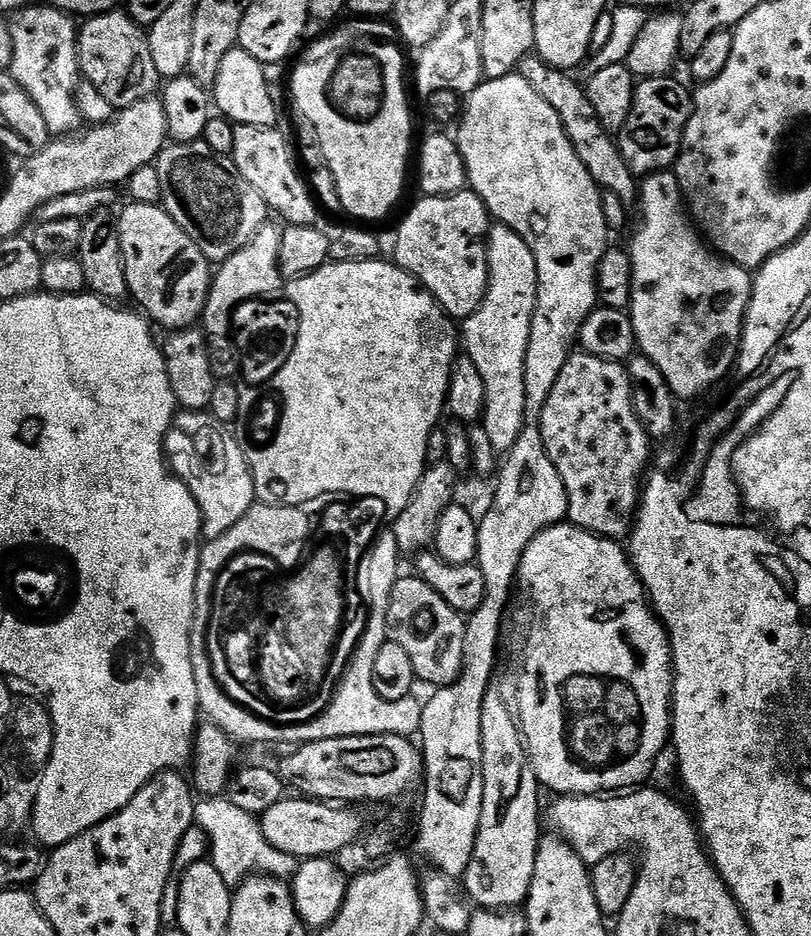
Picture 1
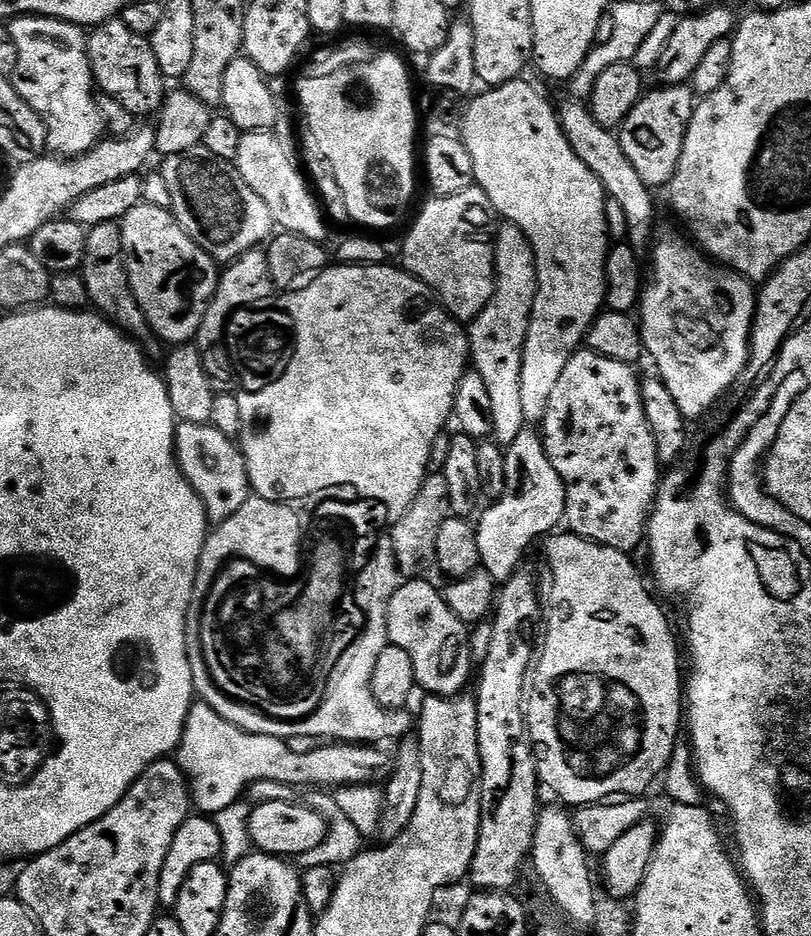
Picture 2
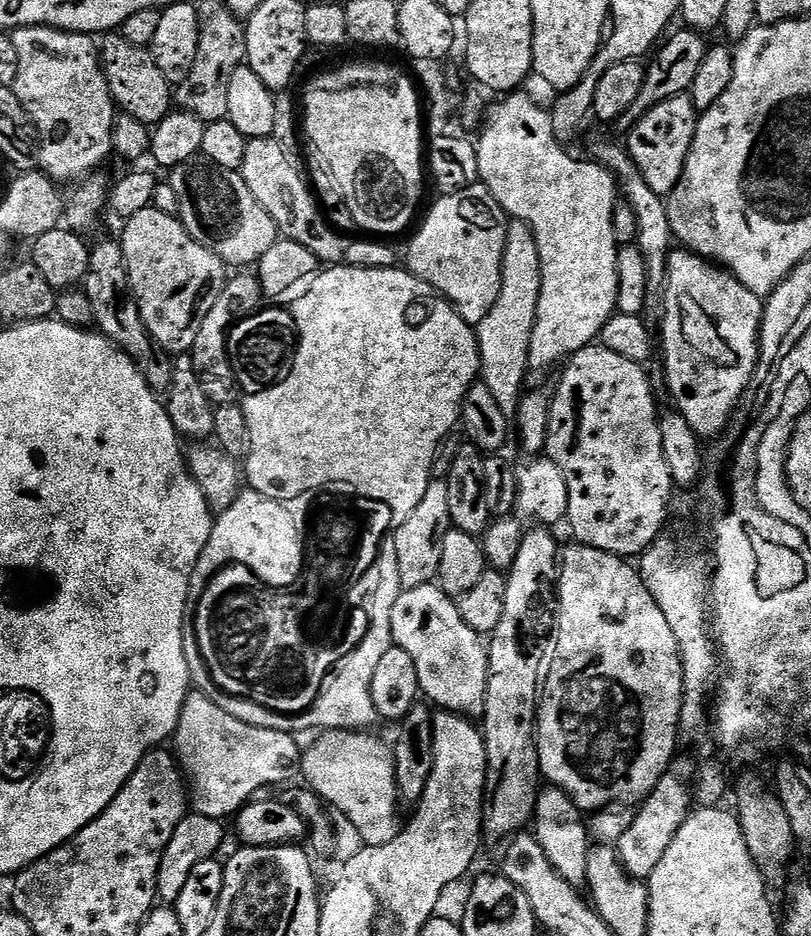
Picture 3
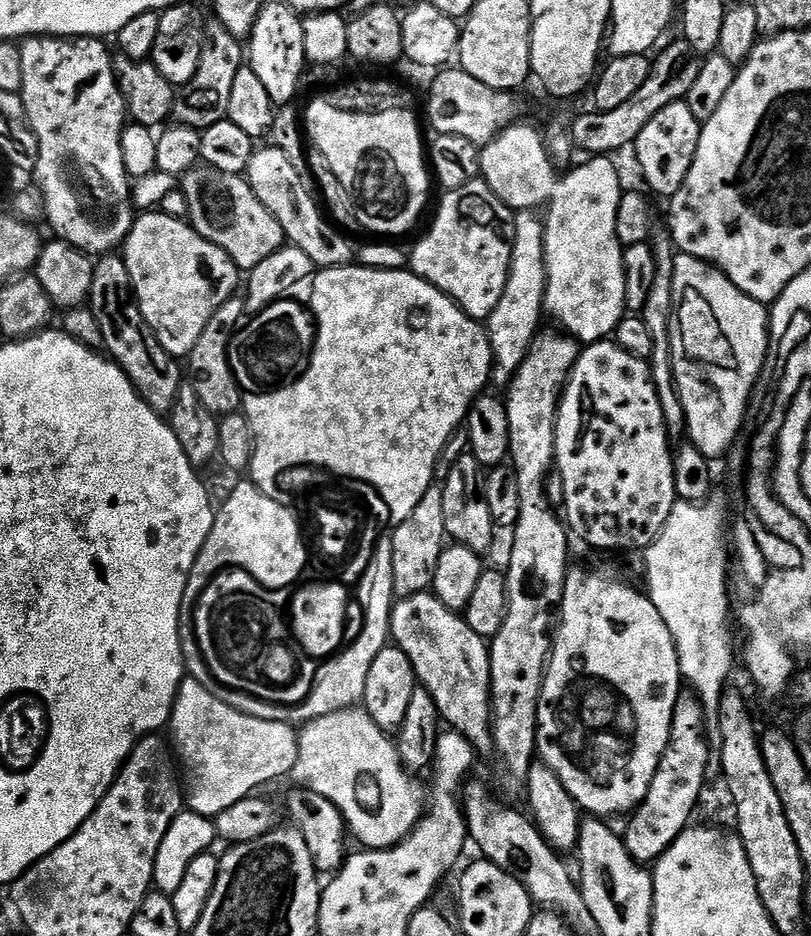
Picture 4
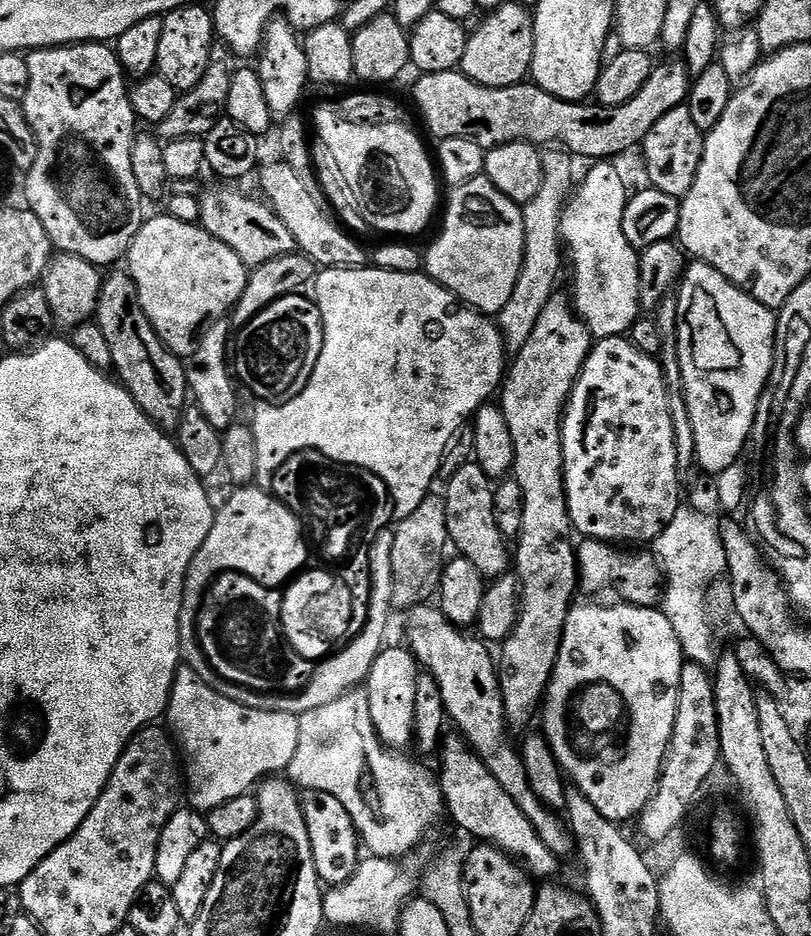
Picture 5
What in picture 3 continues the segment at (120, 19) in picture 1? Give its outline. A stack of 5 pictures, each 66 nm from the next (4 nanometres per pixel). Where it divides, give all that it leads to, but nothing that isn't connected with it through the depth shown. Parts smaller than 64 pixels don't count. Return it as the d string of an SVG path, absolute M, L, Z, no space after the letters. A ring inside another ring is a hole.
M108 34L103 37L99 49L100 62L104 66L104 77L117 109L125 116L138 118L138 122L155 126L166 118L174 108L174 86L158 70L158 62L154 62L151 51L136 46L123 34ZM104 40L104 44L103 44Z

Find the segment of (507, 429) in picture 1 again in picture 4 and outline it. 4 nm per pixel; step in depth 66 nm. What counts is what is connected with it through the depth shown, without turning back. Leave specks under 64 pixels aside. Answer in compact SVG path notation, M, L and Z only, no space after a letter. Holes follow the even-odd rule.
M520 210L515 213L516 225L512 239L512 257L510 274L498 306L488 316L486 327L492 347L493 385L506 386L514 378L518 366L526 358L533 340L541 331L540 319L545 319L544 295L548 279L546 278L546 250L544 249L544 221L535 211Z

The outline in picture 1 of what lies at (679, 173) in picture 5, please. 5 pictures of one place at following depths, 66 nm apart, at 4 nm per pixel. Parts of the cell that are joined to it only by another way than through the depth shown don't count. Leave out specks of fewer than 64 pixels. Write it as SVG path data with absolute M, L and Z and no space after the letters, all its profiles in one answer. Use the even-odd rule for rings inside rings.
M667 74L641 79L637 83L630 118L626 118L626 126L618 133L621 156L629 170L640 178L671 169L680 157L684 131L692 117L693 93L671 78Z

